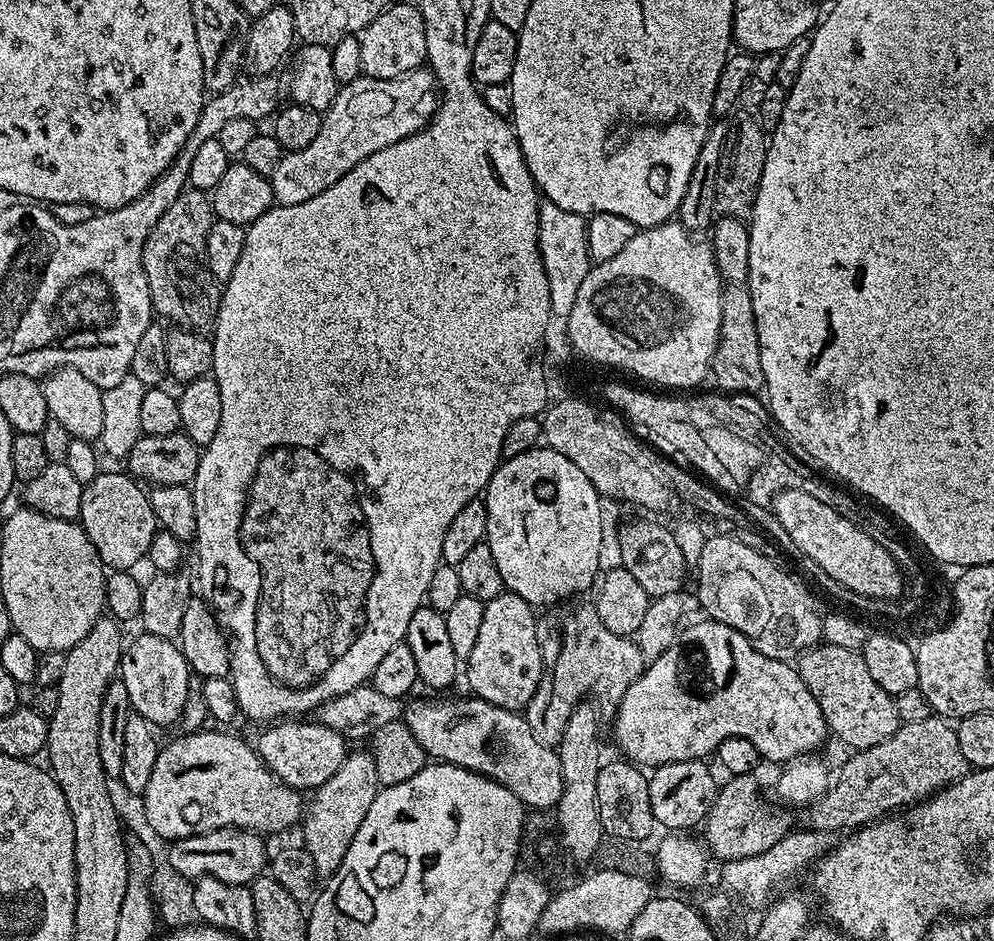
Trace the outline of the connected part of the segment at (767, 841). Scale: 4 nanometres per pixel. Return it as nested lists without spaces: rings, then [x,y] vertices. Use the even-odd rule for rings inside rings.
[[[755,775],[725,779],[716,793],[716,801],[702,825],[703,843],[707,851],[720,862],[753,857],[774,846],[793,827],[792,816],[783,807],[771,808],[760,793]],[[716,855],[716,856],[715,856]]]

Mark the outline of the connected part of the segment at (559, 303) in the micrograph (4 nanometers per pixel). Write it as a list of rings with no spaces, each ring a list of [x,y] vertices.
[[[541,199],[538,214],[538,246],[542,266],[546,270],[546,282],[550,282],[552,315],[556,318],[567,318],[570,310],[574,310],[574,298],[578,298],[582,278],[586,278],[590,267],[587,219],[570,210],[562,210],[562,206],[554,206],[554,202]]]

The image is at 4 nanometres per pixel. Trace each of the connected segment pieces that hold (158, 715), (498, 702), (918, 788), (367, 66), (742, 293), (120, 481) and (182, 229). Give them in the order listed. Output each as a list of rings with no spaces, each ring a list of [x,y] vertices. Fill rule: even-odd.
[[[140,634],[136,641],[127,645],[120,661],[118,679],[126,686],[130,694],[132,710],[146,718],[149,724],[175,725],[184,712],[188,697],[188,678],[190,669],[186,658],[172,640]]]
[[[505,590],[498,594],[498,598],[487,601],[482,614],[482,627],[478,634],[474,650],[470,650],[466,661],[468,667],[468,684],[472,687],[471,695],[477,700],[485,700],[494,706],[502,706],[511,712],[520,712],[527,709],[530,698],[538,690],[538,682],[544,673],[542,654],[538,646],[538,634],[536,633],[536,622],[538,619],[533,605],[527,604],[518,594]]]
[[[935,714],[927,716],[925,720],[901,723],[900,729],[886,742],[853,751],[849,756],[852,757],[840,768],[840,777],[837,780],[835,777],[834,783],[819,800],[807,805],[806,824],[809,829],[835,834],[840,834],[843,828],[859,830],[881,819],[885,814],[895,813],[892,812],[895,808],[907,809],[927,800],[929,796],[936,795],[943,788],[949,788],[954,782],[967,776],[970,771],[966,758],[962,758],[962,750],[958,750],[958,734],[955,727],[947,719]]]
[[[415,3],[391,5],[382,15],[374,18],[374,22],[364,27],[358,39],[362,50],[362,73],[375,80],[405,76],[407,72],[421,67],[428,59],[424,15]]]
[[[728,284],[722,298],[722,326],[720,341],[712,359],[711,379],[716,379],[717,389],[725,393],[760,392],[764,386],[762,350],[758,346],[758,326],[754,322],[754,302],[744,284]]]
[[[100,470],[89,484],[84,485],[78,523],[90,542],[94,542],[94,550],[98,550],[100,561],[108,570],[135,569],[135,564],[147,557],[150,542],[158,531],[156,515],[148,501],[148,492],[124,470]]]
[[[185,190],[170,206],[170,210],[166,210],[162,218],[158,218],[142,250],[142,266],[146,270],[146,282],[150,286],[153,313],[157,317],[165,316],[160,318],[167,321],[169,325],[172,323],[176,328],[185,328],[187,332],[211,333],[215,329],[218,318],[222,284],[214,278],[214,274],[210,274],[206,262],[206,234],[210,234],[213,219],[214,213],[209,193]]]

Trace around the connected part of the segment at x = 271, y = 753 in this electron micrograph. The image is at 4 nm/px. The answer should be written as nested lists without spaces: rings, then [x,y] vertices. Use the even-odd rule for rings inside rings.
[[[292,718],[265,727],[268,729],[261,734],[260,741],[255,741],[254,747],[260,753],[264,765],[276,775],[281,784],[290,786],[301,794],[308,794],[320,788],[322,782],[330,782],[330,778],[334,778],[338,766],[342,766],[348,757],[350,744],[342,734],[338,734],[338,730],[330,730],[330,726],[315,722],[300,723],[304,722]]]

